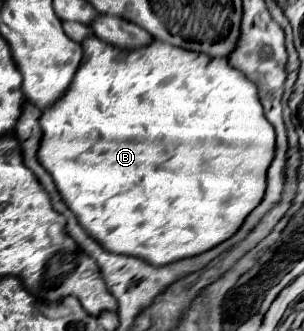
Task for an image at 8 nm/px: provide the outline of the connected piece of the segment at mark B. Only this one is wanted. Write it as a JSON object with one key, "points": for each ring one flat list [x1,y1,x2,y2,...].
{"points":[[96,35,88,37,82,45,84,45,84,59,74,75,70,89,52,107,48,107,42,113,40,125,44,135,42,135,38,159,54,177,58,191,62,193,66,205,76,215,84,231,90,237,98,239,98,243,106,251,112,251,116,255,122,253,128,257,138,257,150,265,170,265,174,261,200,255,216,247,220,241,230,239,242,227,244,219,260,205,260,199,264,197,266,191,266,173,274,159,276,133,274,127,268,123,268,119,264,119,256,85,248,81,244,73,230,67,226,59,184,51,180,47,162,41,152,41,150,45,128,53,126,51,122,53,116,47,100,41]]}

